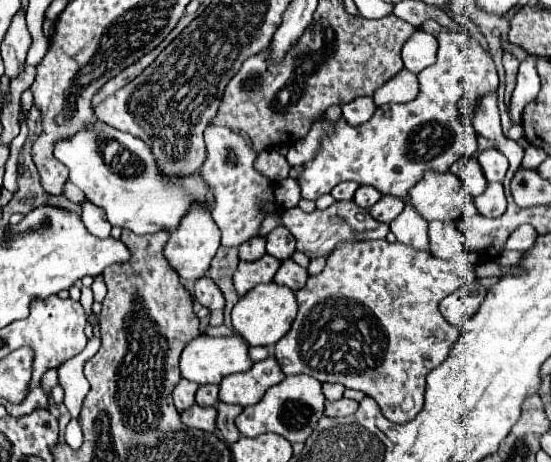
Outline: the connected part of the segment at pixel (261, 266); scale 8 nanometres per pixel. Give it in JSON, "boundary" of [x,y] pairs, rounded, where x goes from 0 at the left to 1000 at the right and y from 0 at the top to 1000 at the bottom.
{"boundary":[[[479,552],[465,565],[436,565],[428,591],[425,591],[425,621],[432,639],[446,639],[454,626],[461,626],[472,613],[494,613],[497,591],[505,587],[508,565],[494,552]]]}

